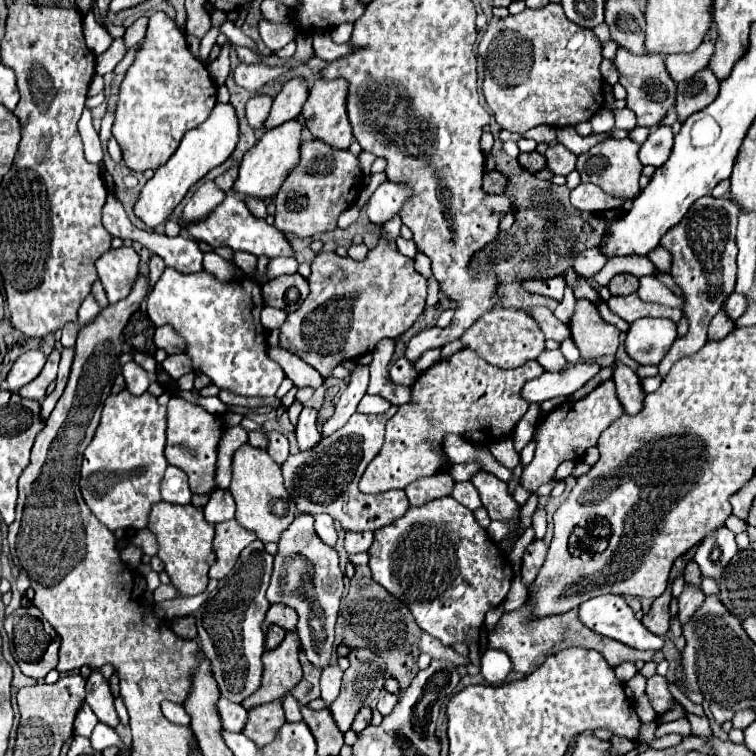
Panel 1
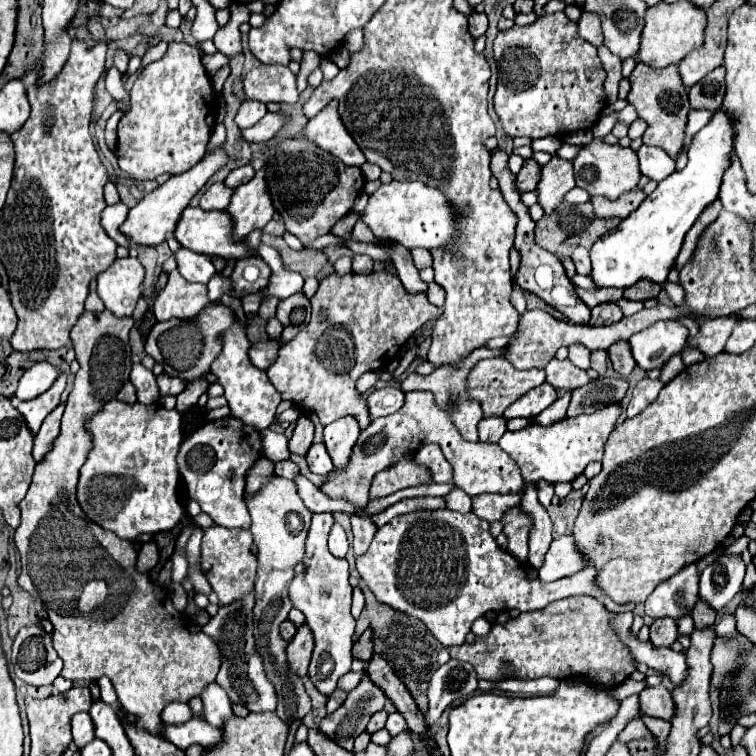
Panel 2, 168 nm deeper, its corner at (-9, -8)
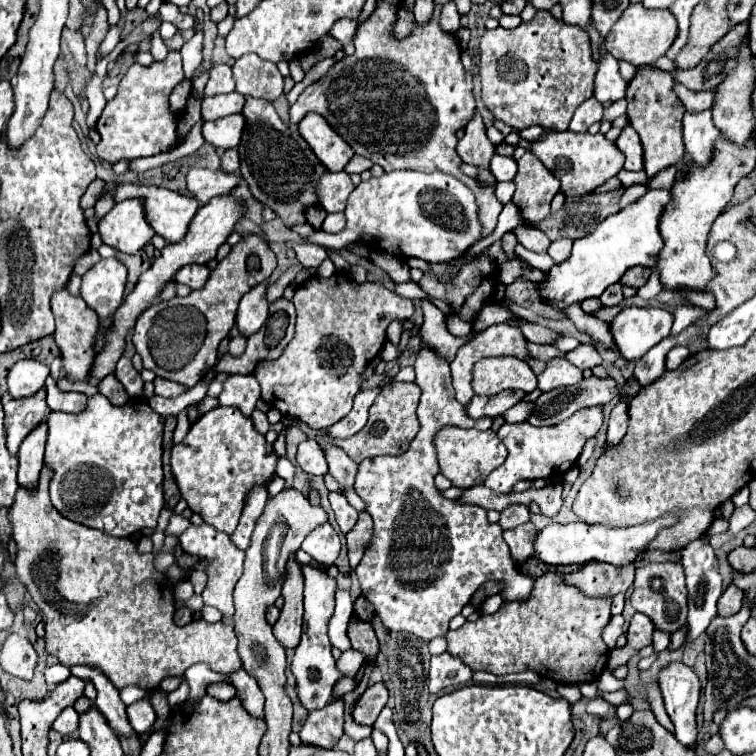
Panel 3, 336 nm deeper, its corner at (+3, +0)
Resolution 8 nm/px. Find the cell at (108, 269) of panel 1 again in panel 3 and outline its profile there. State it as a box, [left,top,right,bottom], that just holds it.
[80,258,126,318]

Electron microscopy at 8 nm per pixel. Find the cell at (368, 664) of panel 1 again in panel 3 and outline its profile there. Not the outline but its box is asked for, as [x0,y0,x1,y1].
[300,700,344,750]

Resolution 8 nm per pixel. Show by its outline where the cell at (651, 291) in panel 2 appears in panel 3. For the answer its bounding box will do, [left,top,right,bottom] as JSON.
[622,266,652,288]

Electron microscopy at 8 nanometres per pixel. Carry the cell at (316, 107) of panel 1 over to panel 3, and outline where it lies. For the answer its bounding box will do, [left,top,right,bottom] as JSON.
[298,114,354,172]

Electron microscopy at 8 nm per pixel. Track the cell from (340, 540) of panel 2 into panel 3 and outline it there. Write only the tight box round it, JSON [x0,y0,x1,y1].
[302,524,340,564]

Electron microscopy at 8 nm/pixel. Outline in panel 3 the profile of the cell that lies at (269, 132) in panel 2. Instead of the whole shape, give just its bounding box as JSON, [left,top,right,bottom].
[202,114,244,148]

